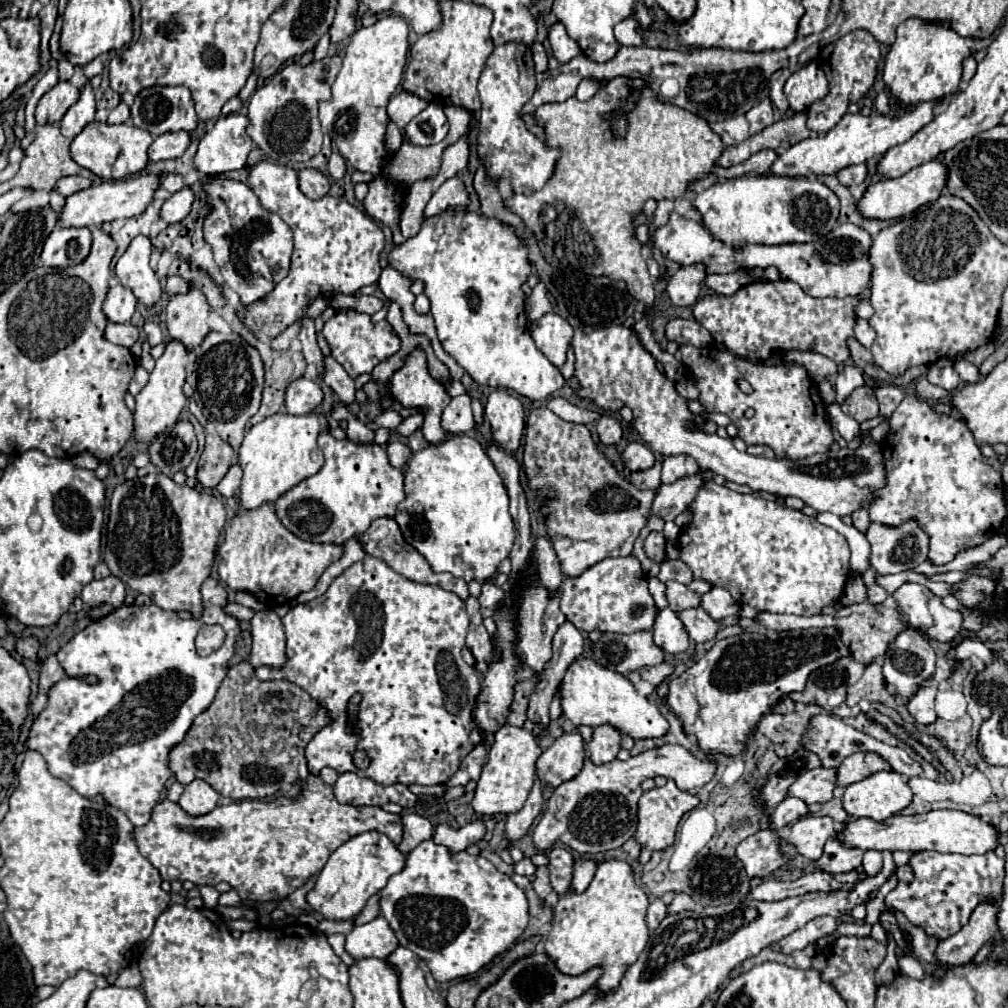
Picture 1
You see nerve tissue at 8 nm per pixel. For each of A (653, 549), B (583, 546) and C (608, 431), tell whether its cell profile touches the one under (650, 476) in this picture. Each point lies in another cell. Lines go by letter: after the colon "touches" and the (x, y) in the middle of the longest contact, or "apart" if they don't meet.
A: apart
B: touches (639, 488)
C: apart

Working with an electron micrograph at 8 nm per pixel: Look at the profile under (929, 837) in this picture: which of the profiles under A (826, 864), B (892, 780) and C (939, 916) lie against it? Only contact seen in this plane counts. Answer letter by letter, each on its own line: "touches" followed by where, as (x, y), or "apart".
A: touches (848, 847)
B: touches (874, 819)
C: touches (953, 852)

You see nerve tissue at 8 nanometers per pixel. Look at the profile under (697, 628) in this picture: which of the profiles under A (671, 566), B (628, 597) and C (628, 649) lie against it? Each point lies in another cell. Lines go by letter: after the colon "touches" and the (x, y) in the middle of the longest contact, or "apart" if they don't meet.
A: apart
B: apart
C: apart

